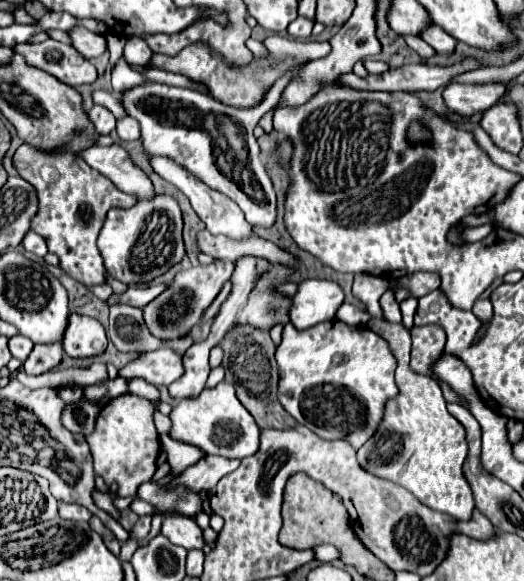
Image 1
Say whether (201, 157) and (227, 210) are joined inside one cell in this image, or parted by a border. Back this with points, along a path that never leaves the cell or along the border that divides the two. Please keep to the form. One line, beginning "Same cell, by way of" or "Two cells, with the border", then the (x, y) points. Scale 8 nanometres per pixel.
Two cells, with the border (185, 168), (189, 170), (189, 173), (201, 178), (210, 188), (218, 190), (218, 192), (231, 198), (240, 207), (240, 210), (244, 212), (246, 218)

